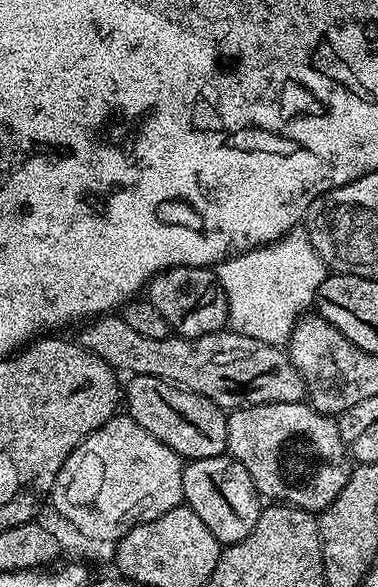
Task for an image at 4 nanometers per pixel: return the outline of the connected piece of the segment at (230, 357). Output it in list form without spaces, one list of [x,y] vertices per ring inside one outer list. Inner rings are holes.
[[[110,312],[88,319],[80,330],[80,346],[95,352],[95,356],[113,367],[114,371],[126,370],[129,376],[155,376],[167,384],[211,400],[226,412],[272,402],[305,402],[307,398],[303,376],[299,376],[288,353],[281,346],[251,340],[251,336],[236,334],[228,328],[194,338],[152,338],[135,332],[131,324]]]

